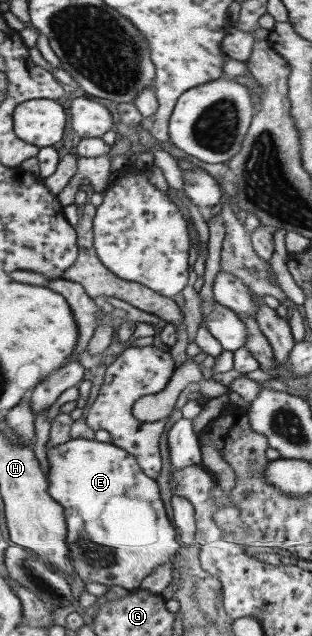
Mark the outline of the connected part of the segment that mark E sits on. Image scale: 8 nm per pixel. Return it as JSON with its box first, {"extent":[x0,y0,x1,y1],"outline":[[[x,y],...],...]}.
{"extent":[45,438,180,591],"outline":[[[84,438],[46,447],[45,454],[48,462],[47,494],[63,507],[67,533],[65,541],[74,575],[85,583],[98,582],[130,591],[136,589],[156,566],[170,564],[174,568],[180,550],[176,532],[165,516],[155,479],[142,473],[132,455],[110,442]]]}

